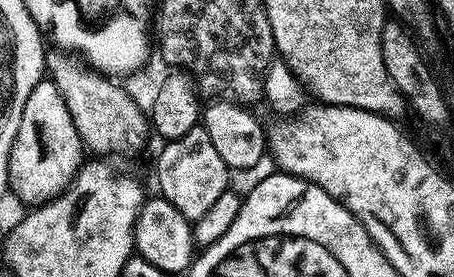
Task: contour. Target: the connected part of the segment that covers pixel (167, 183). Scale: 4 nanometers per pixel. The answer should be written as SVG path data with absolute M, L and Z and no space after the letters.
M201 125L189 129L185 137L164 142L162 146L163 152L155 163L155 175L159 178L158 194L170 201L186 219L197 221L213 209L221 193L229 190L229 169Z

